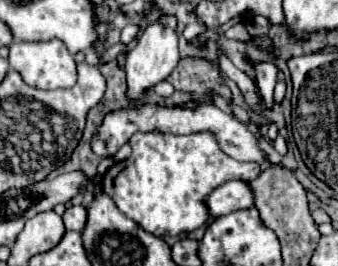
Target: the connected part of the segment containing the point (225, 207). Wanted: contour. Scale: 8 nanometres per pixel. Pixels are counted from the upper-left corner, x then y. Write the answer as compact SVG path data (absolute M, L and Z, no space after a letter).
M228 181L218 189L214 189L212 195L208 197L208 209L212 217L252 207L254 207L254 193L250 189L250 183L246 181Z

